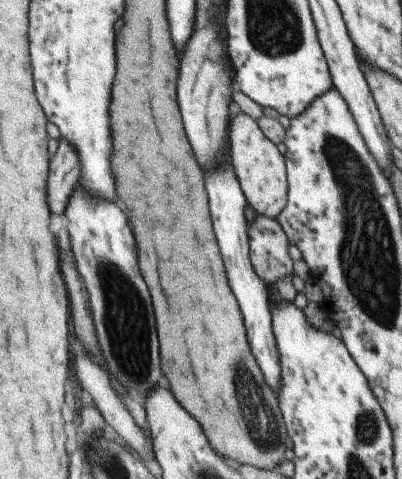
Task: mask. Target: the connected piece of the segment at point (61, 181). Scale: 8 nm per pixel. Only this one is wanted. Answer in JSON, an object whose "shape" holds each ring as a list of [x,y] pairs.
{"shape":[[[60,138],[58,150],[50,160],[46,176],[46,204],[50,212],[62,216],[70,190],[78,183],[79,176],[80,162],[74,152],[74,146]]]}

